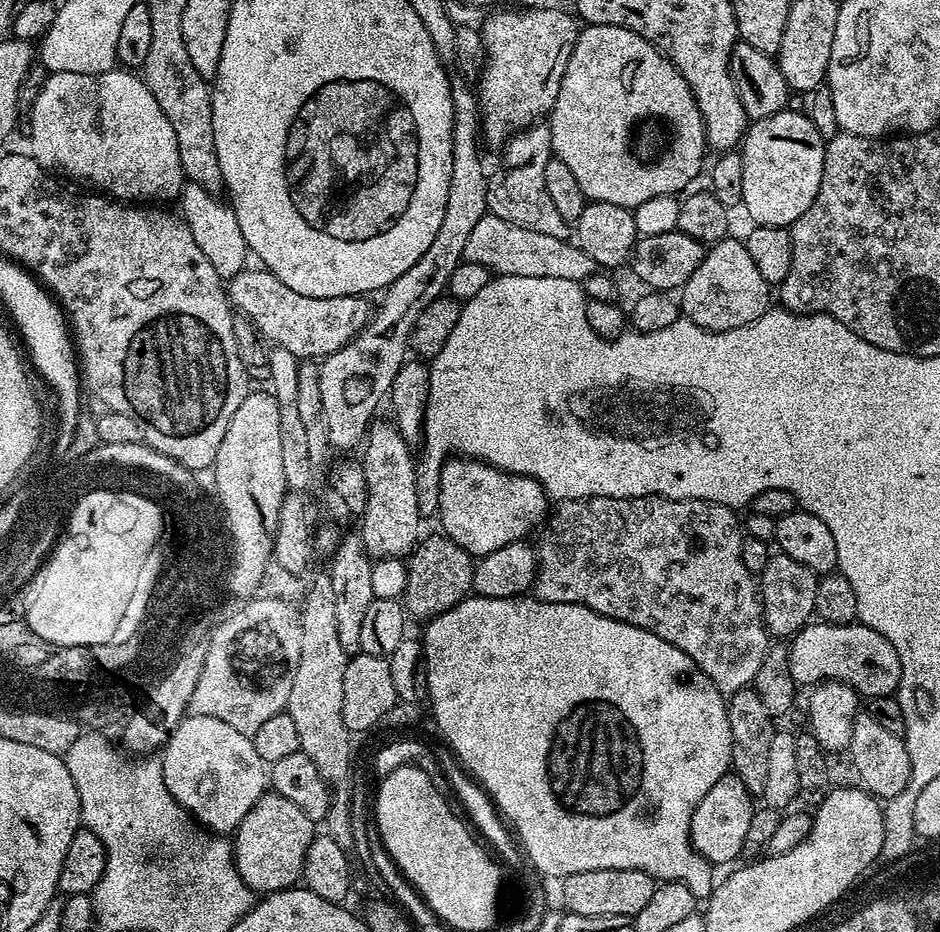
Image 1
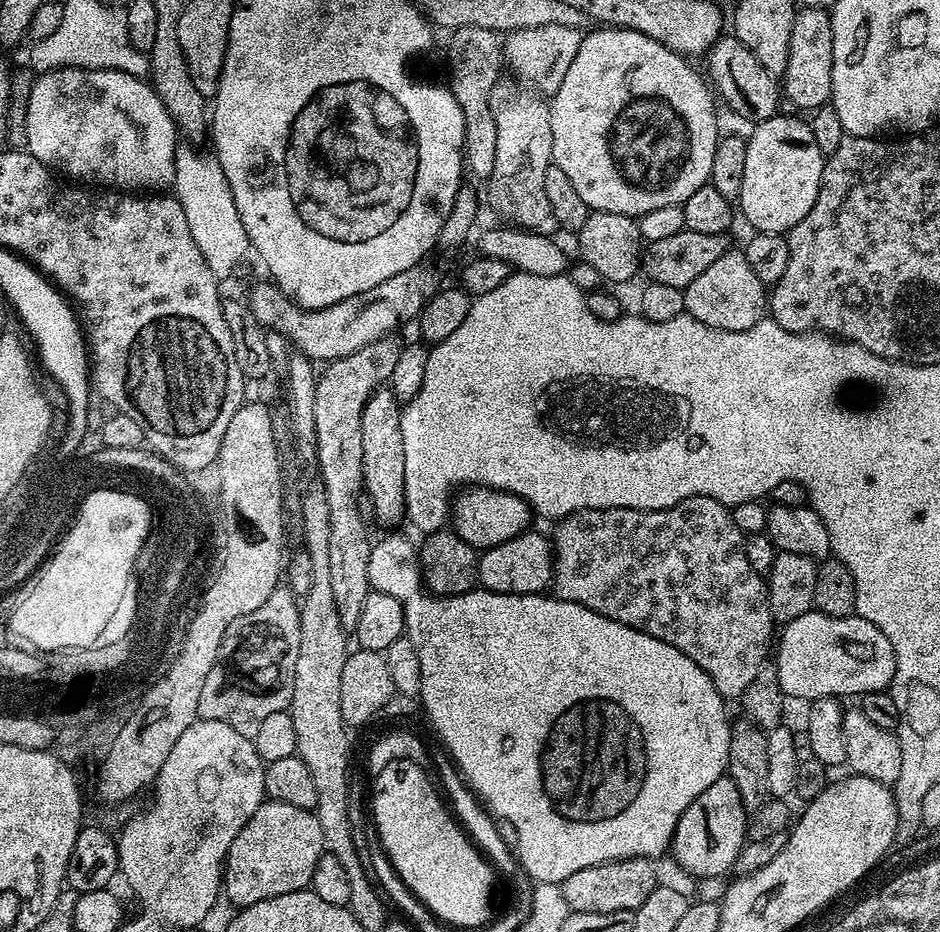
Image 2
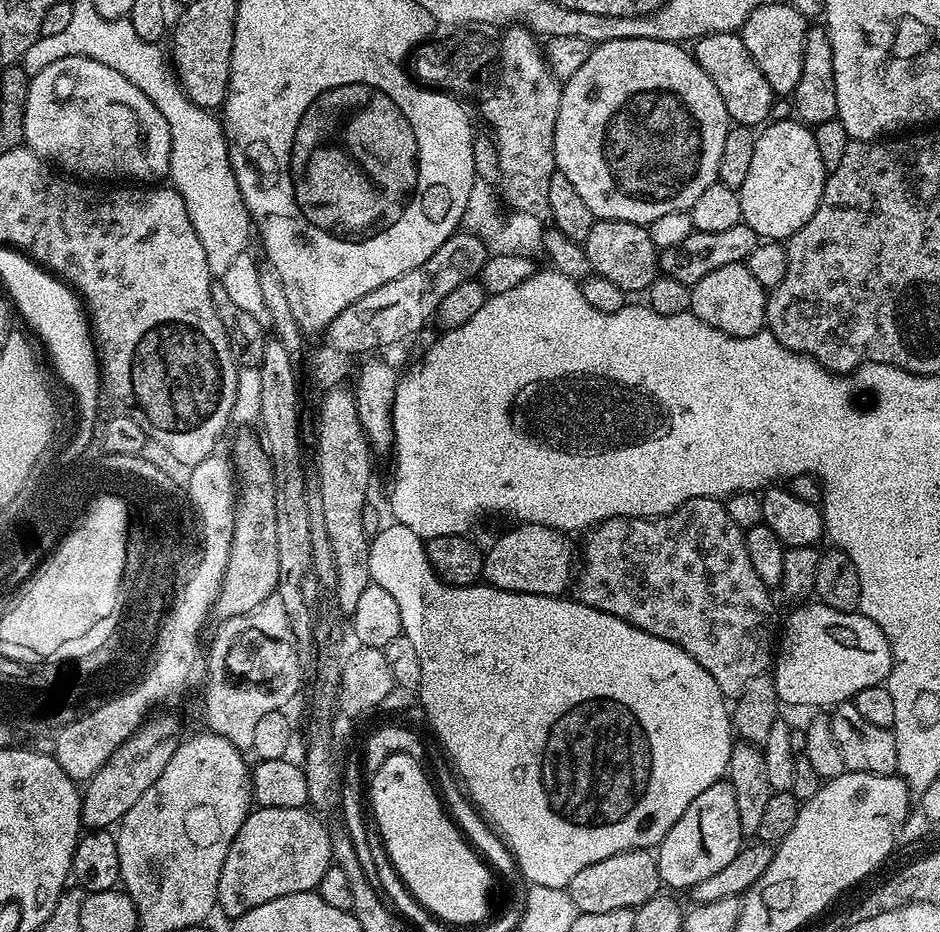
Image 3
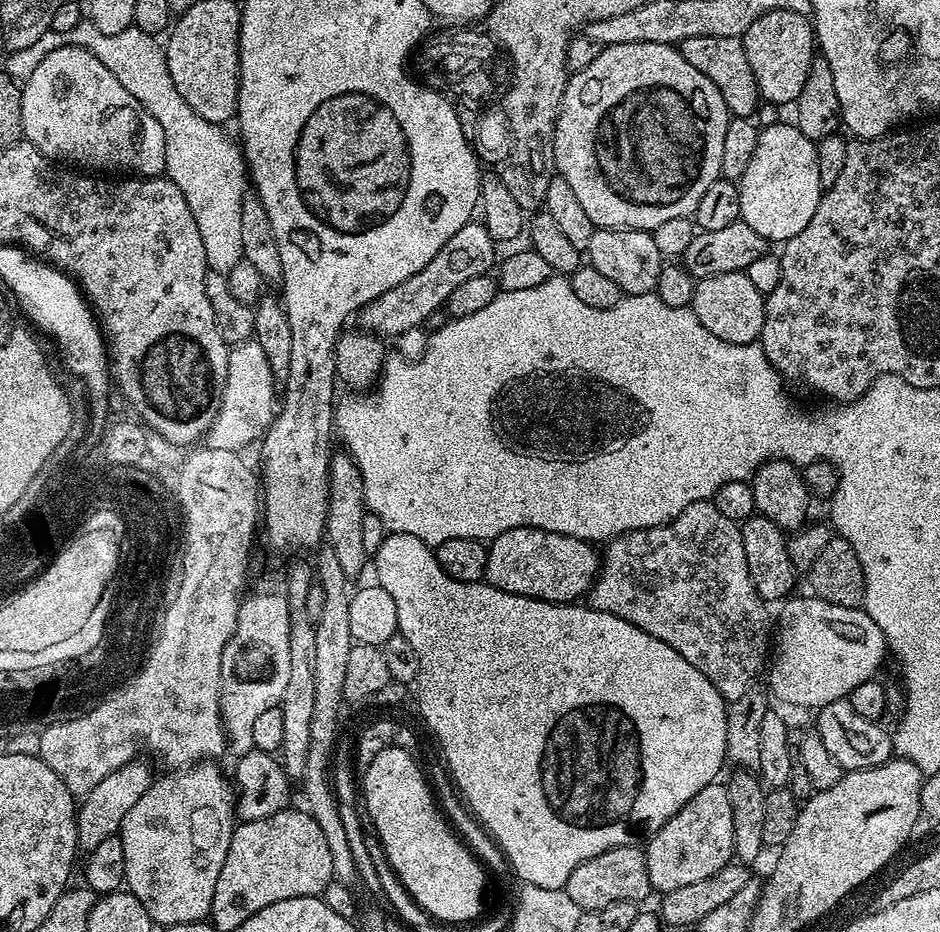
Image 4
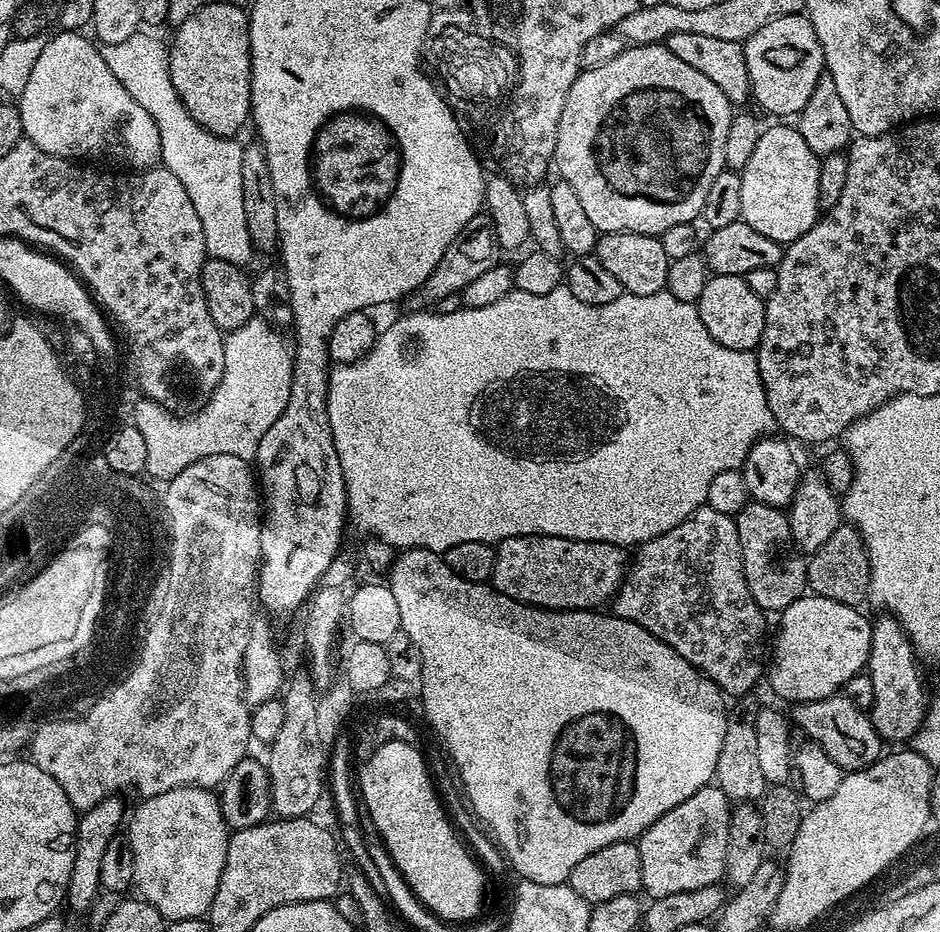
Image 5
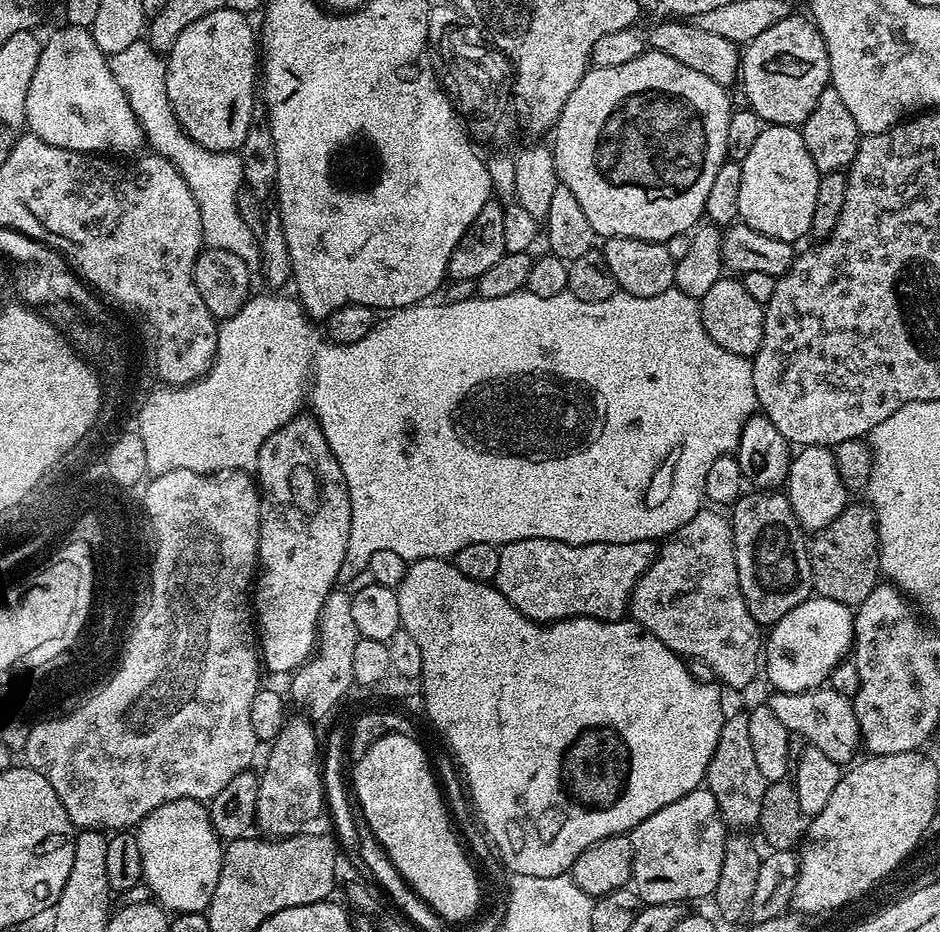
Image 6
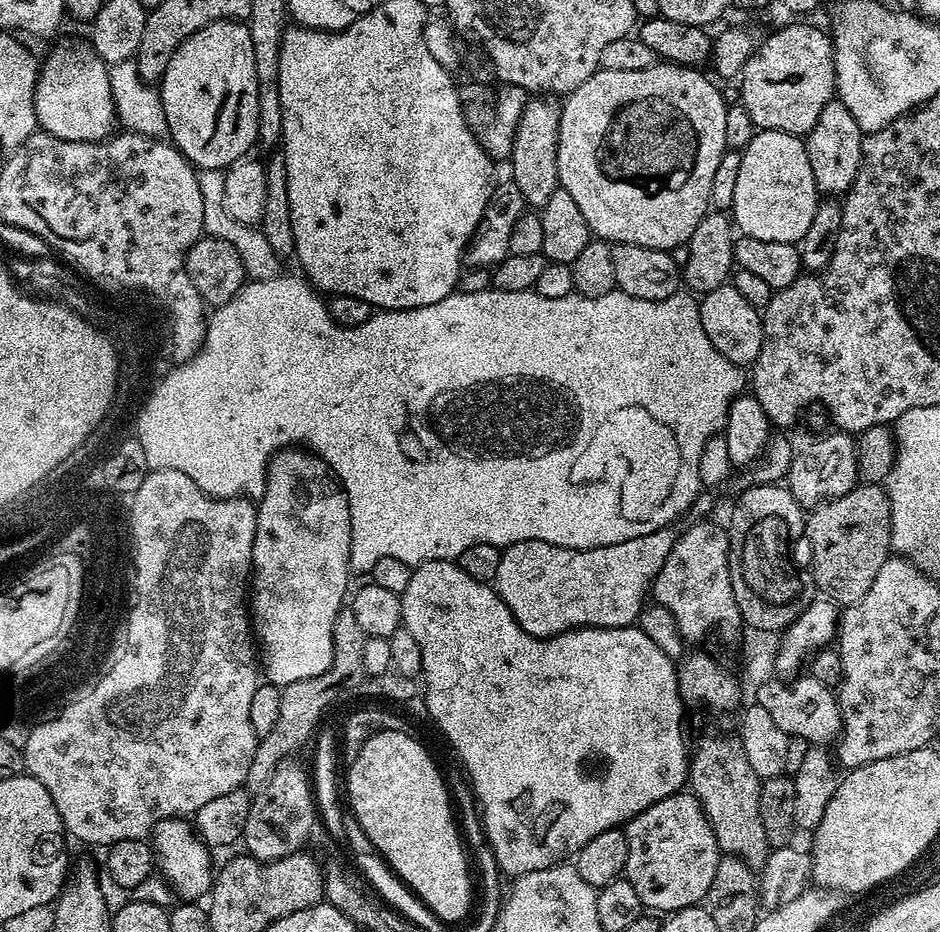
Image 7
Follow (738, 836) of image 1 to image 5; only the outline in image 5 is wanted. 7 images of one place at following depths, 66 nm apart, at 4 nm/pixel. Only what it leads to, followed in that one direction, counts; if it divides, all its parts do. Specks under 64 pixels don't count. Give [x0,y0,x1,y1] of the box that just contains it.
[638,786,732,898]

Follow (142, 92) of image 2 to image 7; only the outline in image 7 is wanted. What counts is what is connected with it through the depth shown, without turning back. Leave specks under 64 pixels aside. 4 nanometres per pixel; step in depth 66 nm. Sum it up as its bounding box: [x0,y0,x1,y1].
[34,39,118,142]

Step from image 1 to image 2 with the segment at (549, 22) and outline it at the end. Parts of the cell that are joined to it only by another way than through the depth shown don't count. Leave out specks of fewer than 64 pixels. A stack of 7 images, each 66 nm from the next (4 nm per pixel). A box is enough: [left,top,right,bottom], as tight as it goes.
[502,24,582,94]

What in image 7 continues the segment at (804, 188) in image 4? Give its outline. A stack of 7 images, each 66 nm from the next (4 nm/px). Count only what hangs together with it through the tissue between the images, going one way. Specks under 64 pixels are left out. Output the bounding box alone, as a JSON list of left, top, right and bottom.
[730,128,817,245]

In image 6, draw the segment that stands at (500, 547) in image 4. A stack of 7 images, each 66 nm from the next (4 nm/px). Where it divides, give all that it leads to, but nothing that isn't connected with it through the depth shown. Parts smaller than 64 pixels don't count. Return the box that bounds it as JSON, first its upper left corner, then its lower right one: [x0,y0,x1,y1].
[494,538,657,622]

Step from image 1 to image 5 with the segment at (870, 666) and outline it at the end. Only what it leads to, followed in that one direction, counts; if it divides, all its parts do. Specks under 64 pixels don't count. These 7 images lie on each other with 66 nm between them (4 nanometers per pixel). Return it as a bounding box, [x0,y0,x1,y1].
[766,594,873,704]

